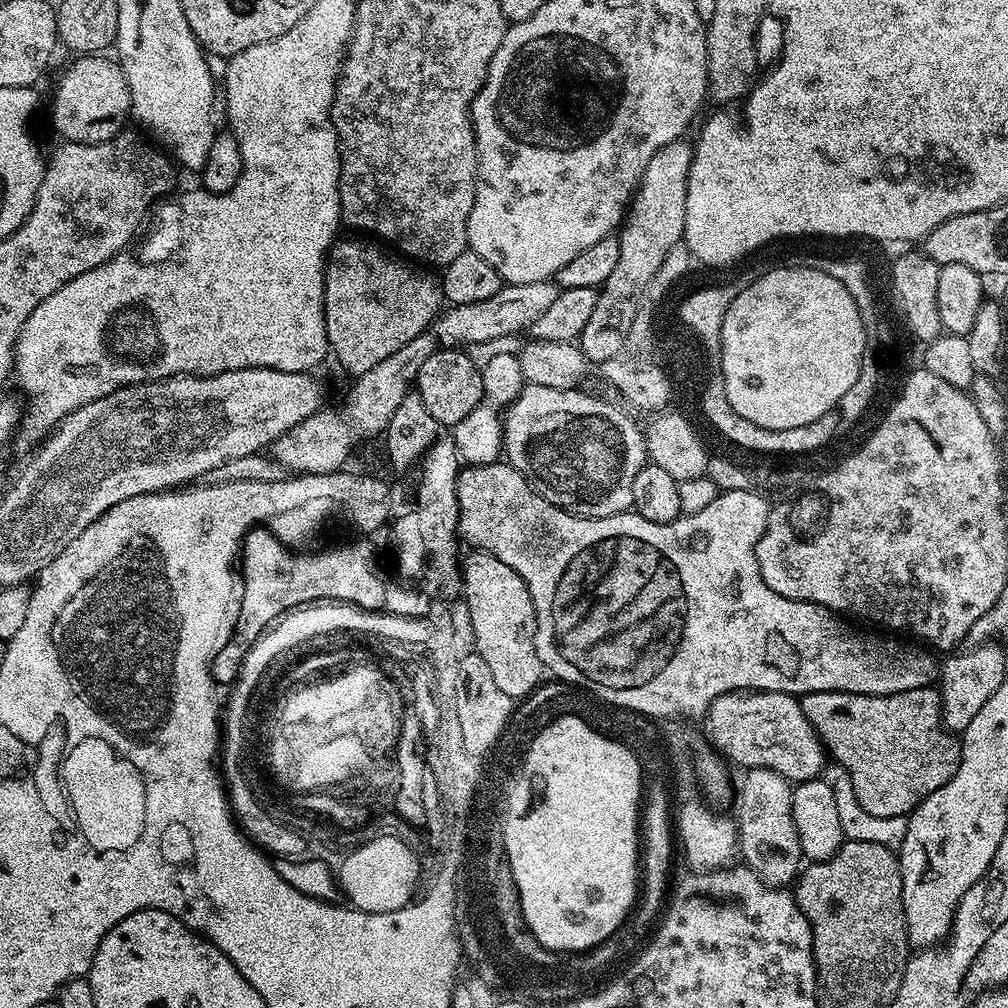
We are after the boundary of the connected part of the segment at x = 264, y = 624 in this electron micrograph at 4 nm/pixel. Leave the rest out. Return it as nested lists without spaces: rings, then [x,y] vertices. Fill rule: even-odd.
[[[263,526],[252,529],[244,538],[242,545],[242,606],[238,614],[238,622],[230,642],[212,659],[212,678],[216,684],[235,685],[240,677],[240,668],[244,664],[246,654],[256,640],[266,632],[270,625],[279,620],[289,610],[299,609],[301,606],[311,605],[313,602],[339,602],[356,605],[366,612],[375,612],[383,609],[388,598],[388,584],[376,565],[376,548],[370,539],[356,540],[353,544],[340,544],[337,548],[328,548],[325,552],[316,552],[313,556],[300,556],[299,551],[293,550],[279,540],[273,532]]]

